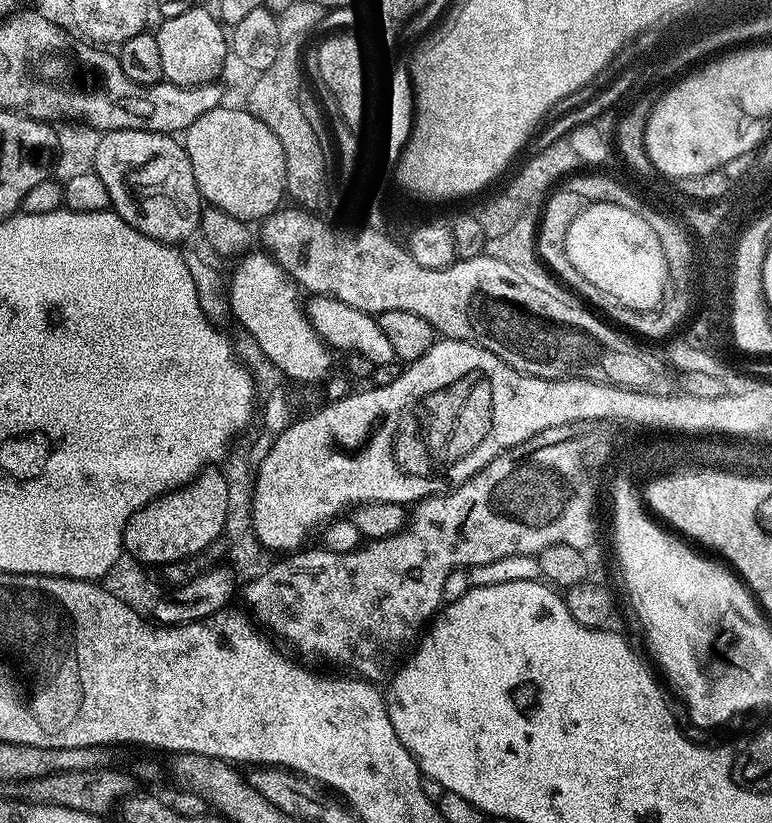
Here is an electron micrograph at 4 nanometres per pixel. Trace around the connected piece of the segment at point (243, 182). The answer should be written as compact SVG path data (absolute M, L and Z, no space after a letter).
M228 107L210 110L185 128L182 145L201 197L211 207L234 214L234 218L259 222L281 207L285 195L284 152L271 130L247 107Z

